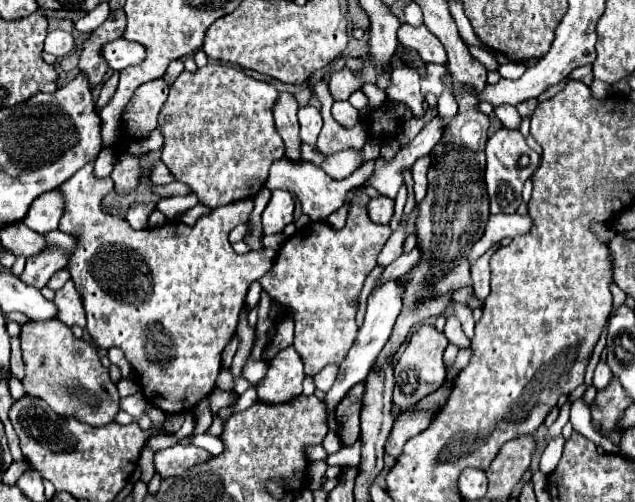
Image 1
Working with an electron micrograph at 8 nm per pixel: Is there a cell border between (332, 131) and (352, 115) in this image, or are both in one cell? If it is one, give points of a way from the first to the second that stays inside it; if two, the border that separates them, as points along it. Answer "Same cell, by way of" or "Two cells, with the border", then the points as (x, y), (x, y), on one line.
Two cells, with the border (334, 102), (331, 107), (331, 113), (339, 125), (353, 128), (355, 125), (360, 124)

